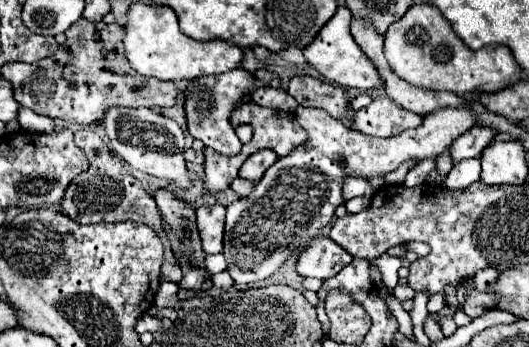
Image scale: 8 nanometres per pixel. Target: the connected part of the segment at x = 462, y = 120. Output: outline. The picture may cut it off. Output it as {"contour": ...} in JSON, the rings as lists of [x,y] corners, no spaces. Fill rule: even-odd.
{"contour":[[[297,107],[295,119],[307,131],[309,139],[297,145],[289,155],[279,157],[265,171],[249,197],[227,205],[223,255],[227,271],[237,285],[271,277],[293,253],[301,253],[309,247],[335,217],[335,209],[345,203],[343,181],[347,177],[385,177],[409,159],[435,161],[459,135],[475,125],[471,111],[453,107],[425,115],[417,129],[407,129],[389,139],[365,135],[315,107]]]}

